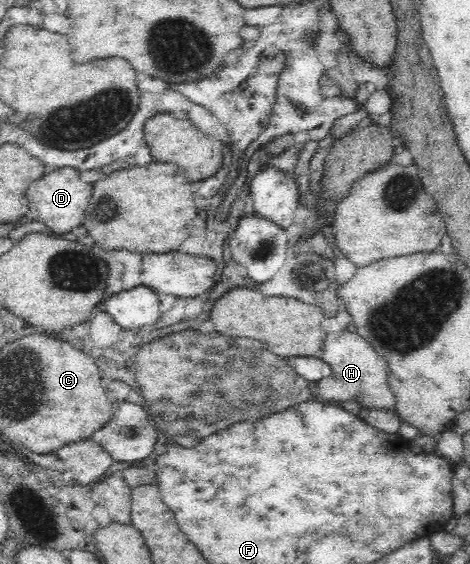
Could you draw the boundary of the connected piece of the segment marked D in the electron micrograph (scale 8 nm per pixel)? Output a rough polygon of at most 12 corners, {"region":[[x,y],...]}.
{"region":[[59,168],[35,180],[27,200],[53,234],[82,225],[91,184]]}

